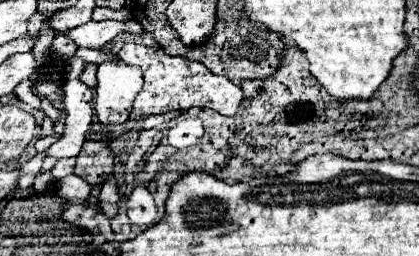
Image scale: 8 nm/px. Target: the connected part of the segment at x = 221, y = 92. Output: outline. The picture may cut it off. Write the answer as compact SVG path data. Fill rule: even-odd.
M126 43L118 57L126 65L136 65L144 73L144 87L134 99L134 107L130 113L130 119L146 117L152 113L166 113L172 109L190 109L190 107L208 107L222 115L236 115L240 101L242 101L242 89L234 81L214 75L208 71L202 63L188 61L184 57L170 57L164 53L162 47L148 47L148 45L136 45Z

